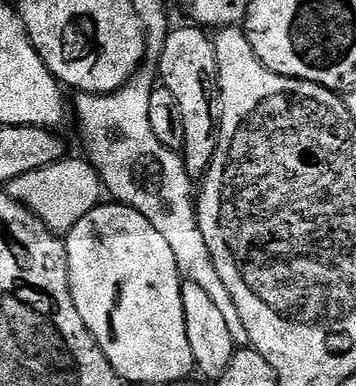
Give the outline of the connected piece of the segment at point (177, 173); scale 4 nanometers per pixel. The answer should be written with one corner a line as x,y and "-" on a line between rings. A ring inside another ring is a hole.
147,68
139,69
138,73
130,79
130,83
126,86
121,86
116,92
111,94
78,94
75,97
75,102
72,102
72,114
78,117
78,126
82,129
82,138
86,141
86,150
89,161
92,163
95,170
98,172
99,178
102,179
102,185
107,195
111,194
115,203
123,206
130,206
136,212
140,212
140,216
144,216
144,220
148,220
148,224
152,224
152,228
156,228
156,232
160,232
160,236
164,236
164,241
168,243
168,248
172,248
172,256
176,256
176,264
178,265
178,273
182,275
183,279
197,287
202,288
208,295
208,300
212,300
224,316
224,321
228,323
228,332
232,332
232,340
235,347
246,348
250,346
250,337
248,336
248,328
244,328
244,320
240,320
240,311
236,309
236,304
232,300
232,296
228,292
228,288
224,288
224,280
220,280
220,272
216,272
216,264
212,264
212,256
208,252
208,244
204,244
204,236
198,227
198,211
196,209
195,199
192,197
192,190
190,194
190,185
192,179
186,170
186,164
182,161
181,153
177,150
169,150
164,148
164,144
160,144
160,140
156,140
156,132
152,132
152,124
148,120
148,100
152,100
152,92
156,85
156,74
153,69
146,70

